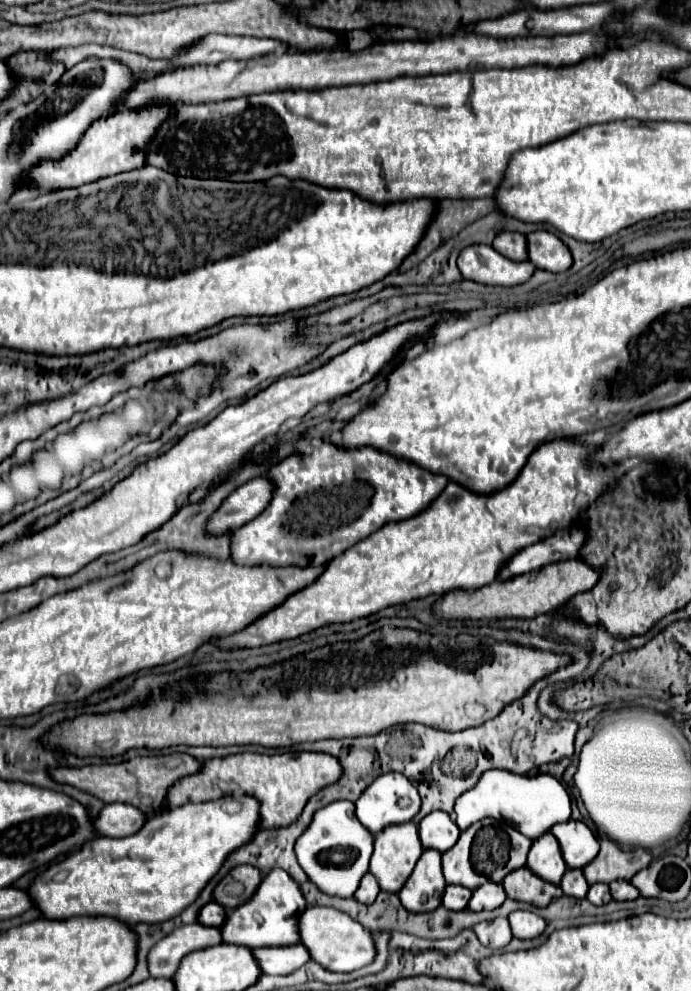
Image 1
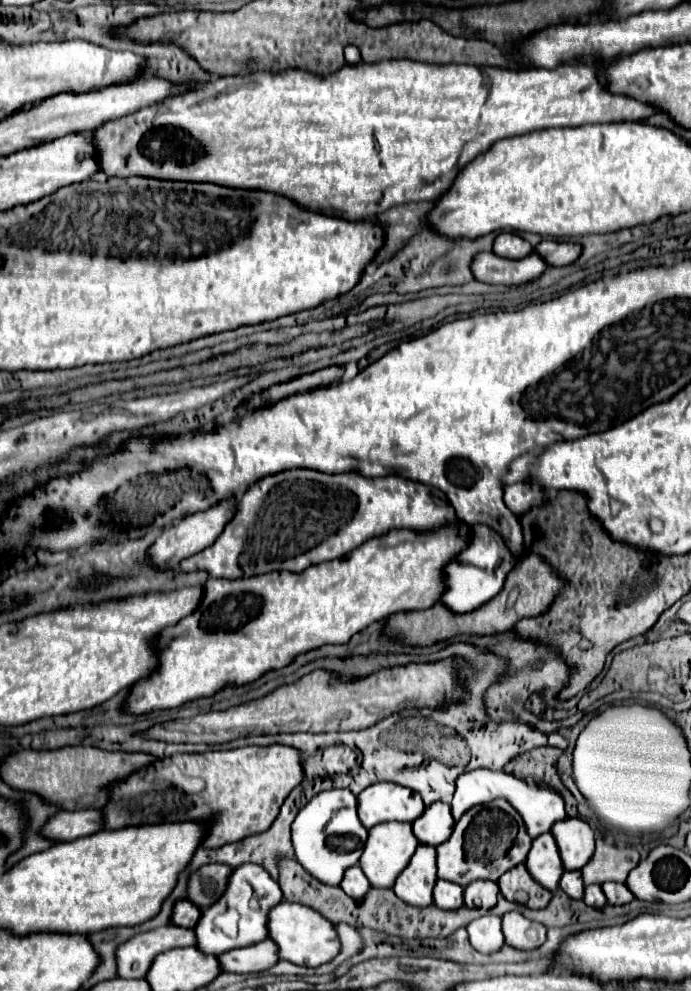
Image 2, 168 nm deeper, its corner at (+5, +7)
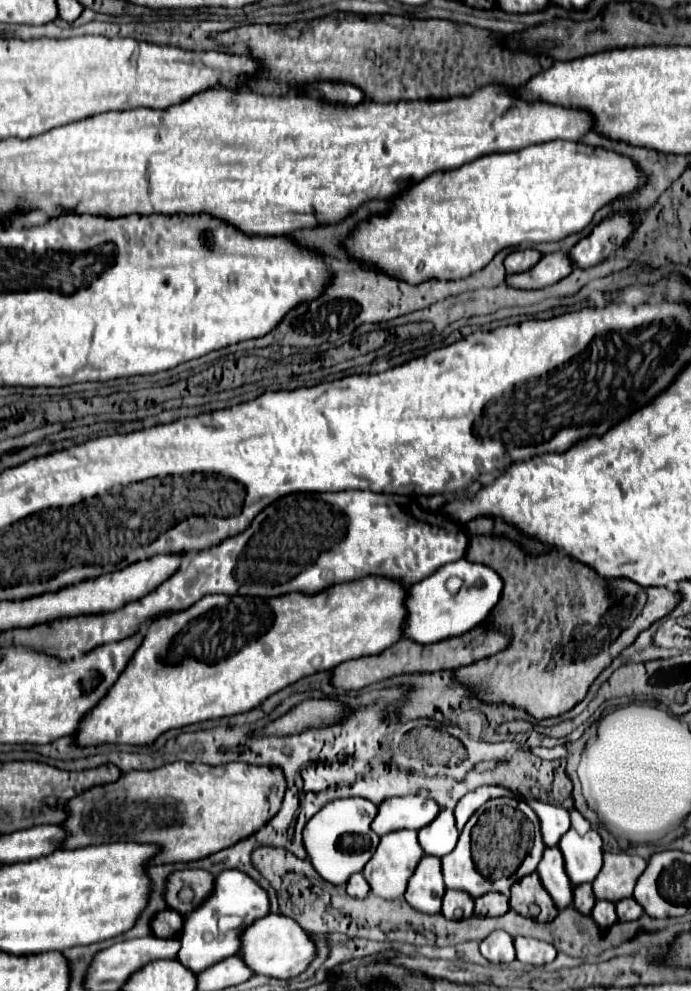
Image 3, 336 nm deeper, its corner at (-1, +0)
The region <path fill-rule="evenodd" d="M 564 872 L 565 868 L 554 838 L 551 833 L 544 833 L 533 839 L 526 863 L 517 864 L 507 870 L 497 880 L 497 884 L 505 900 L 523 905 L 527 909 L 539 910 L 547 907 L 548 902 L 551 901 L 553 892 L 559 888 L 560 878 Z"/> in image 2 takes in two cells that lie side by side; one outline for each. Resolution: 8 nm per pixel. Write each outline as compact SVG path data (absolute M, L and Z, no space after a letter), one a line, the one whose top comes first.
M551 833L533 839L525 866L538 884L550 892L556 892L565 868Z
M525 863L507 870L497 880L501 896L511 903L523 905L527 909L539 910L547 907L553 892L538 884L528 873Z

